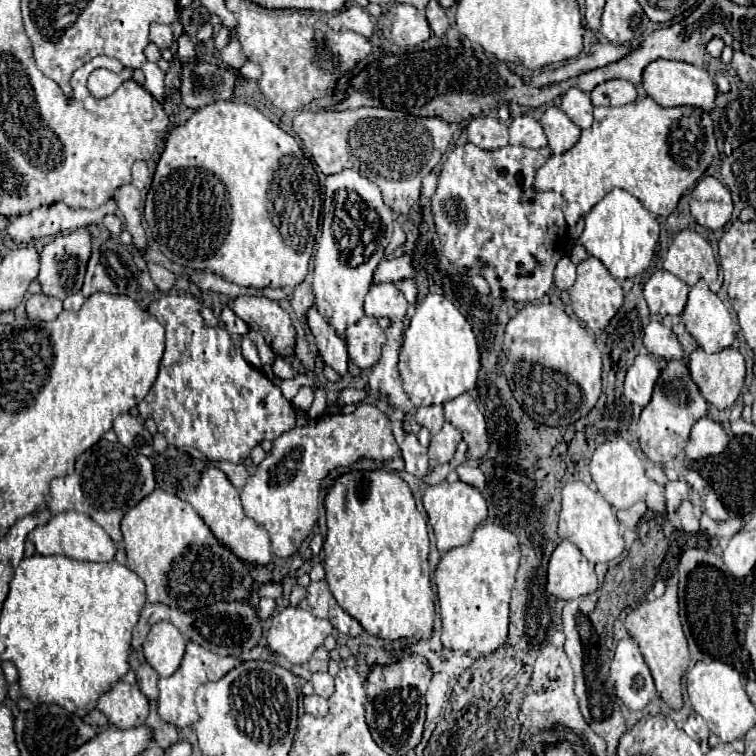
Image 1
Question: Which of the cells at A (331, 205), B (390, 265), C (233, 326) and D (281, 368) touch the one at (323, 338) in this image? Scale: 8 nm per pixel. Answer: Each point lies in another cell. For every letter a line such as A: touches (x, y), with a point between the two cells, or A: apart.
A: touches (328, 323)
B: apart
C: apart
D: apart

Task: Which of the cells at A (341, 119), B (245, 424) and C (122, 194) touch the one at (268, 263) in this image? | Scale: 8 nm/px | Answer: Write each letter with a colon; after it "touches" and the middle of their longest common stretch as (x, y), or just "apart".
A: touches (307, 153)
B: apart
C: touches (143, 222)

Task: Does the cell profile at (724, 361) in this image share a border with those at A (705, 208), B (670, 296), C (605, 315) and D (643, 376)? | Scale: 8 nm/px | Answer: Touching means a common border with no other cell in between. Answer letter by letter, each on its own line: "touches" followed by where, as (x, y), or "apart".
A: apart
B: apart
C: apart
D: apart

